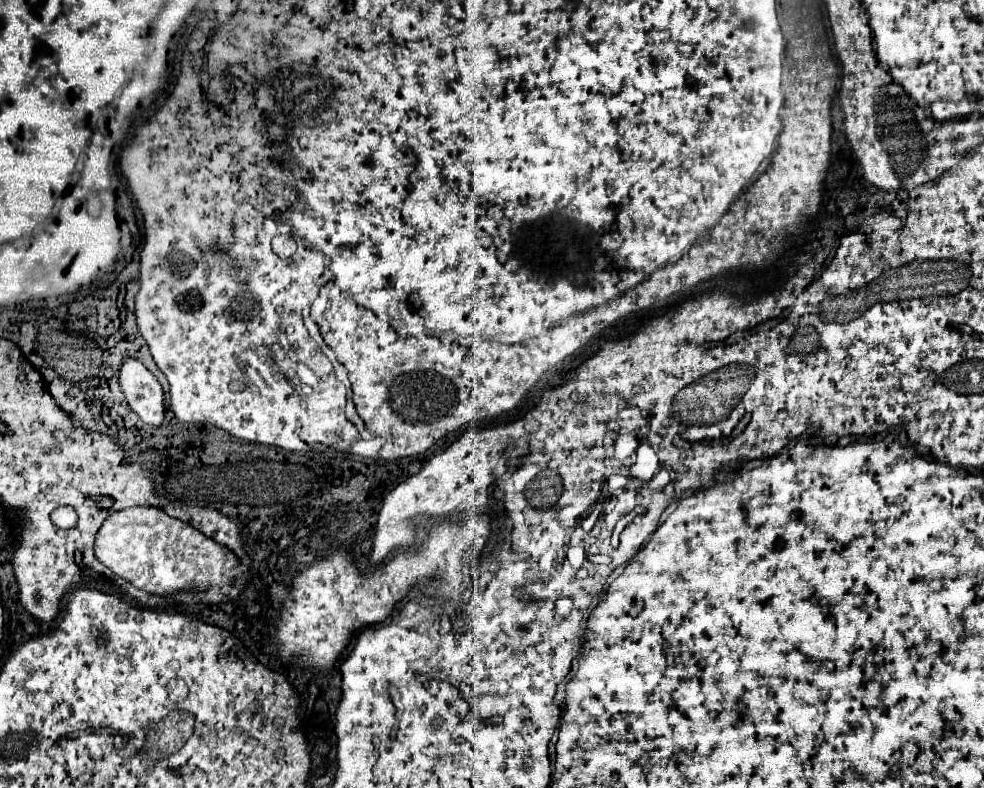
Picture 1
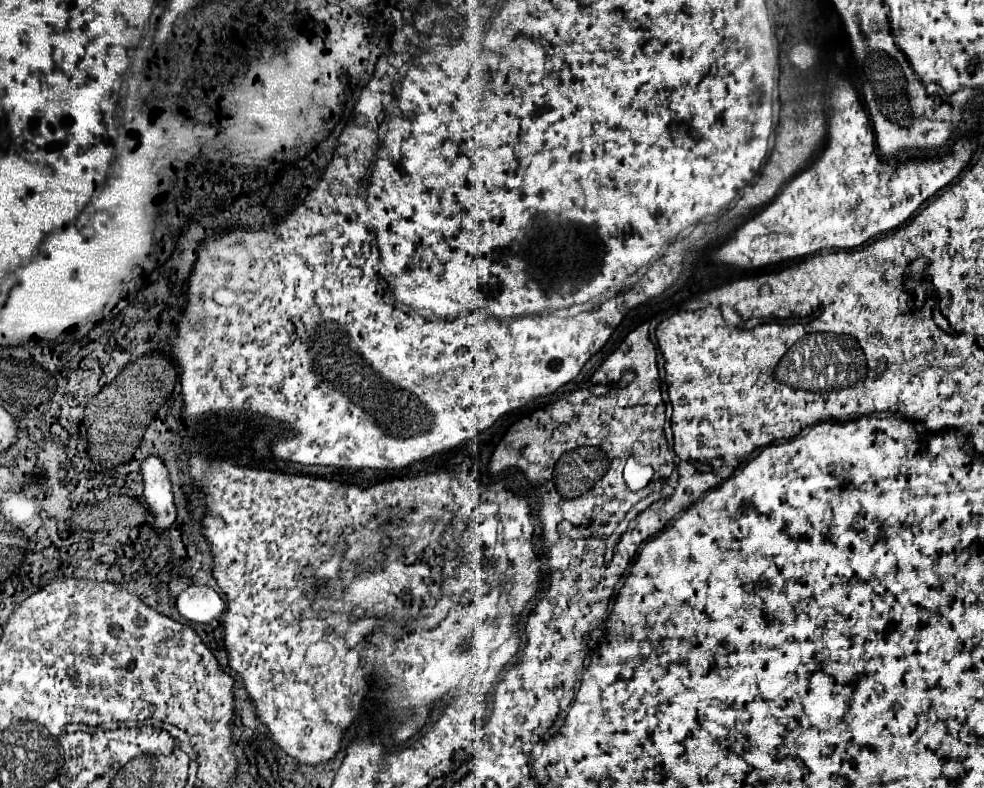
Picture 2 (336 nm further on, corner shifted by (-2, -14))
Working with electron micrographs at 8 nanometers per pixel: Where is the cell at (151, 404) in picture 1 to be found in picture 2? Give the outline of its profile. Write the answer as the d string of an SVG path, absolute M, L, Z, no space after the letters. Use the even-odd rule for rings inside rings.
M150 454L142 460L142 474L144 474L144 496L146 506L154 512L156 532L166 532L176 518L172 482L168 476L168 468L164 460L156 454Z

